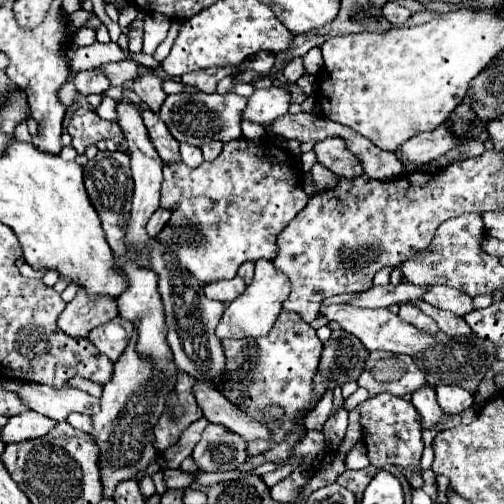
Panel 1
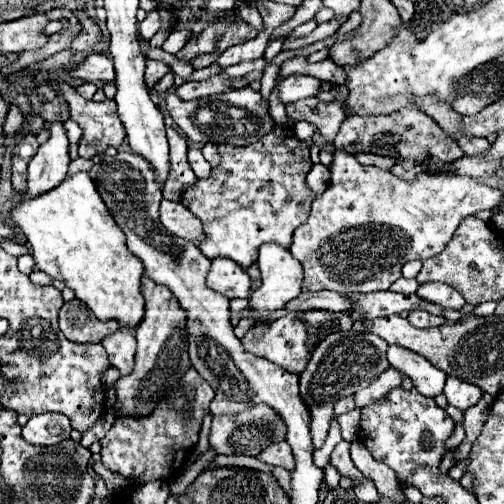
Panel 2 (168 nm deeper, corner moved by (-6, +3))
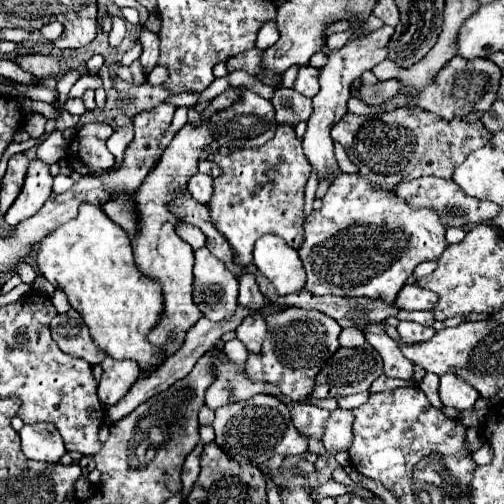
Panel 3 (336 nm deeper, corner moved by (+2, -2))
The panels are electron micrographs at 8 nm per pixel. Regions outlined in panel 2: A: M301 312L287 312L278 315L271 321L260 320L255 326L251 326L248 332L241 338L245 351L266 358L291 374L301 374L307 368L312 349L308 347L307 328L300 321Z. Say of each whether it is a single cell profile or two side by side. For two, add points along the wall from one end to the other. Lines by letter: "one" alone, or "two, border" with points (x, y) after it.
A: one

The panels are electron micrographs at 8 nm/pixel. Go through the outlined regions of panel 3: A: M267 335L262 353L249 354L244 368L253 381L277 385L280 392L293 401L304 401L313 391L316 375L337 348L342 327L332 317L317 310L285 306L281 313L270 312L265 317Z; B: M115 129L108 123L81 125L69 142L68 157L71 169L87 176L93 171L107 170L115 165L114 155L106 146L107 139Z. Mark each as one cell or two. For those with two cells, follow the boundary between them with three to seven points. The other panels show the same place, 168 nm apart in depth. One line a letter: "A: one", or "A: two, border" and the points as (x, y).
A: one
B: one

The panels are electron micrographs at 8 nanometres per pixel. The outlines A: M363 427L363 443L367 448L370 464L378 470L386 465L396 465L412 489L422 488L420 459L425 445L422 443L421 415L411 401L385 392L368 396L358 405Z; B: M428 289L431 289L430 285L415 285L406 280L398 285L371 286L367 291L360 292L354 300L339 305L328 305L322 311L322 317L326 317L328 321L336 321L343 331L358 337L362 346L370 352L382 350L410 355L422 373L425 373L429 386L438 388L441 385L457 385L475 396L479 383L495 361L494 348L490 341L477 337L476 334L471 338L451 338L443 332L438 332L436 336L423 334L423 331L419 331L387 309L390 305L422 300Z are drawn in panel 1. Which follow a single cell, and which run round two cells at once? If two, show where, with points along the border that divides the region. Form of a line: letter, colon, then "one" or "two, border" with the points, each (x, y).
A: one
B: two, border (348, 303), (357, 306), (386, 308)

